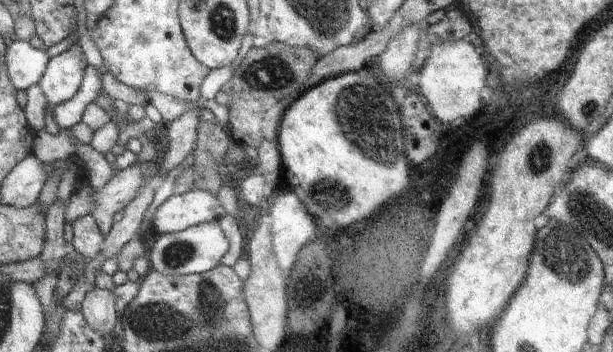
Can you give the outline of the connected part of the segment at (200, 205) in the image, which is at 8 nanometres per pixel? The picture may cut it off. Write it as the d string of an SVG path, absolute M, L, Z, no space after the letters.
M198 188L174 194L156 209L152 228L159 234L175 233L218 220L221 203L216 196Z

